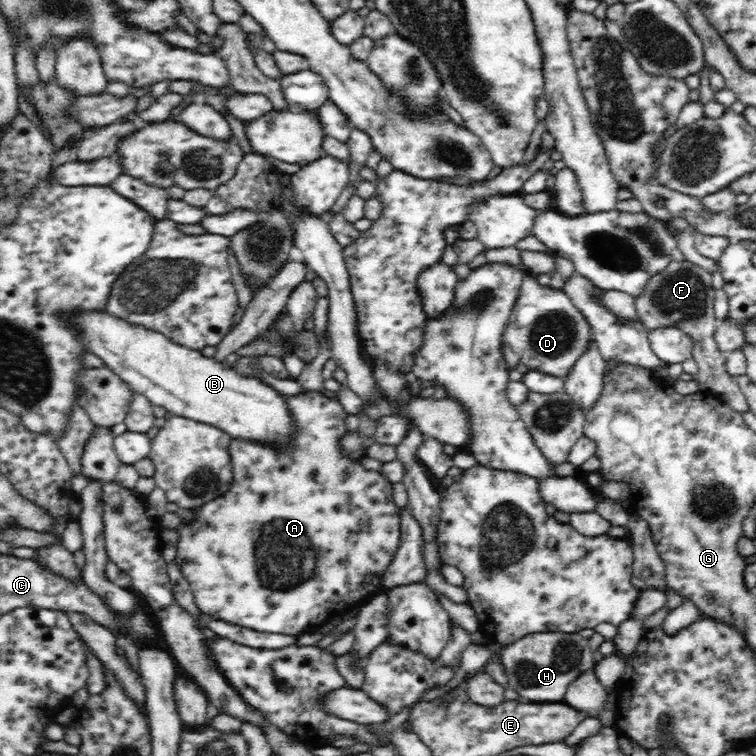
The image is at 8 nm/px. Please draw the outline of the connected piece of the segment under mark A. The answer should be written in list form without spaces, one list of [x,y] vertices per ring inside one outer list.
[[[306,391],[299,393],[297,395],[290,395],[286,397],[286,401],[290,404],[290,410],[293,412],[293,416],[295,416],[296,427],[298,427],[298,436],[296,436],[296,440],[301,441],[302,446],[297,453],[287,452],[277,452],[275,448],[271,448],[271,446],[266,446],[264,444],[258,444],[256,441],[244,441],[242,439],[232,439],[229,444],[229,457],[231,458],[233,465],[233,481],[230,487],[230,490],[223,494],[222,497],[215,498],[210,502],[204,503],[202,506],[198,506],[196,509],[192,509],[197,516],[191,525],[185,525],[182,521],[176,526],[176,530],[178,531],[178,553],[176,554],[176,563],[178,563],[179,569],[183,574],[183,577],[186,578],[189,582],[190,590],[192,590],[192,594],[194,600],[196,601],[197,607],[201,610],[202,614],[207,616],[212,616],[212,619],[216,621],[226,621],[226,622],[234,622],[234,624],[238,624],[238,626],[243,626],[244,628],[250,628],[250,630],[256,630],[256,632],[272,632],[272,634],[287,634],[288,636],[299,637],[301,634],[306,634],[310,632],[320,631],[321,627],[329,620],[332,619],[335,615],[342,615],[344,612],[347,612],[357,606],[359,606],[363,602],[368,602],[372,596],[376,596],[378,592],[382,592],[385,590],[385,586],[382,585],[382,574],[386,572],[386,568],[390,566],[390,562],[394,560],[396,552],[398,551],[398,544],[400,544],[400,508],[396,506],[396,503],[393,499],[393,484],[386,480],[385,476],[382,476],[379,471],[367,470],[362,467],[362,463],[360,461],[352,461],[347,460],[346,456],[343,456],[341,452],[339,452],[337,446],[337,440],[341,437],[344,431],[346,431],[346,418],[349,416],[346,413],[344,407],[342,407],[342,402],[339,400],[332,400],[332,396],[330,398],[326,398],[326,396],[322,396],[322,392],[316,391]]]

